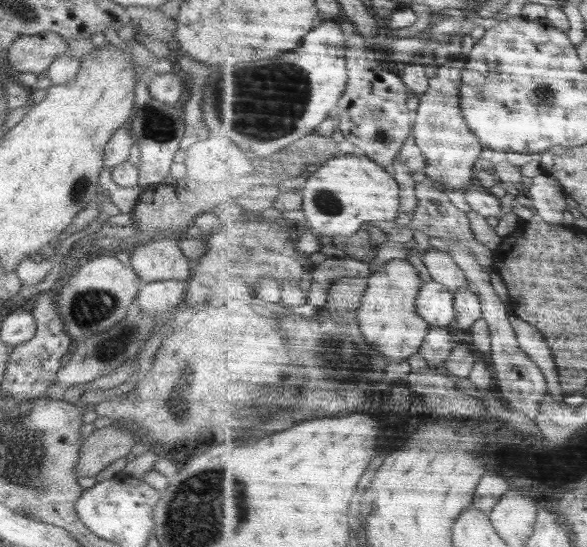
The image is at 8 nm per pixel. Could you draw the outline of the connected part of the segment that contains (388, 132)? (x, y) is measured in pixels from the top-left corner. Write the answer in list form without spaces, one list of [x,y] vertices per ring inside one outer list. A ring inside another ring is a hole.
[[[351,47],[348,53],[349,59],[349,71],[353,73],[351,81],[349,81],[349,89],[341,101],[341,127],[343,127],[343,133],[345,137],[357,145],[357,155],[367,155],[367,157],[373,157],[375,161],[381,161],[381,165],[389,166],[393,163],[397,163],[395,159],[399,157],[405,141],[409,139],[412,135],[415,125],[415,115],[411,115],[411,110],[407,106],[407,101],[409,101],[409,89],[405,85],[405,81],[401,79],[401,71],[399,75],[395,75],[398,70],[385,71],[381,67],[381,58],[378,55],[376,48],[371,47],[371,49],[359,49],[359,47]]]

